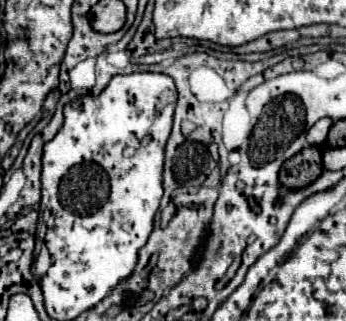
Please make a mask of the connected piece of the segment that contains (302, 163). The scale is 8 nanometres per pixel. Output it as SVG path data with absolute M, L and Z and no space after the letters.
M309 146L283 163L279 179L289 189L301 189L311 185L311 181L315 181L321 172L321 150L319 147Z

